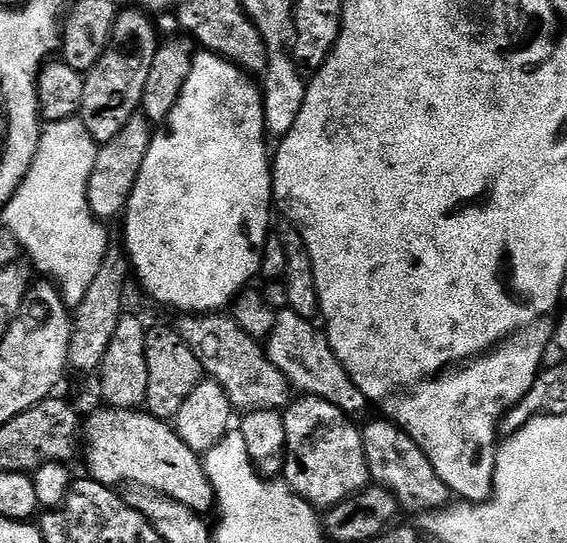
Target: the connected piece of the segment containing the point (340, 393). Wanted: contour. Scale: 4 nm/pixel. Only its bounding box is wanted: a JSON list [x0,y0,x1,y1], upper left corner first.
[265,310,369,417]

